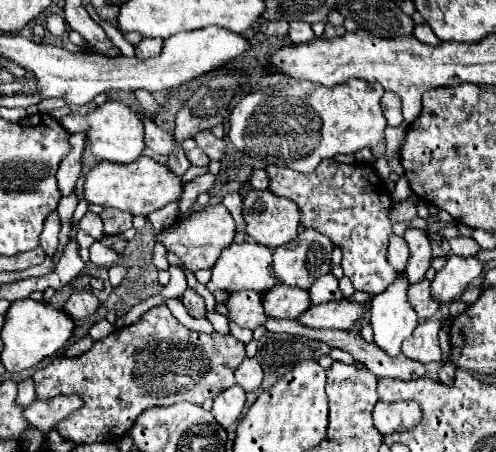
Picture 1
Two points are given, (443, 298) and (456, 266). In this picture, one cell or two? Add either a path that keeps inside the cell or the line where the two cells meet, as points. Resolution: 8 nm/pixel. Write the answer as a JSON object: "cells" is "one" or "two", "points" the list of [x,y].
{"cells":"one","points":[[452,282]]}

